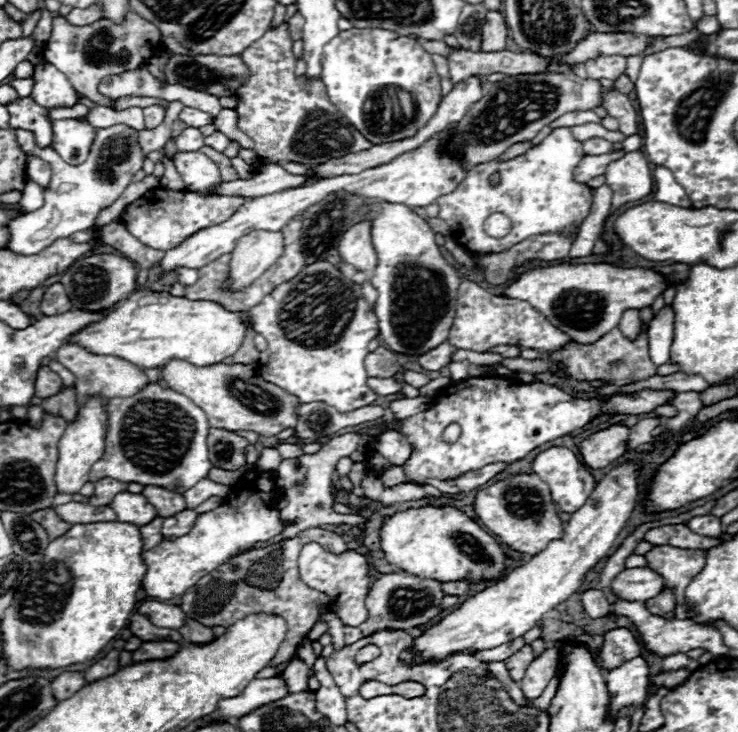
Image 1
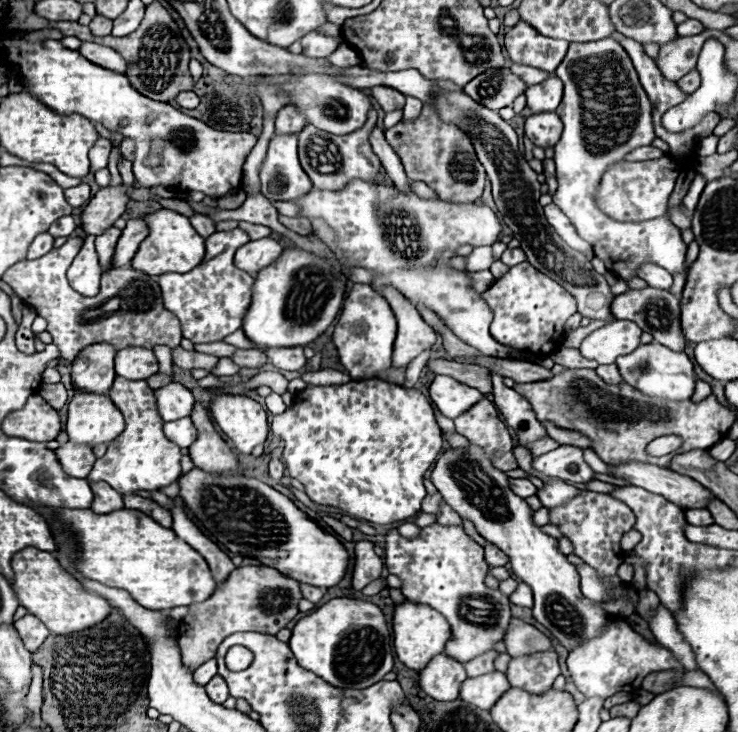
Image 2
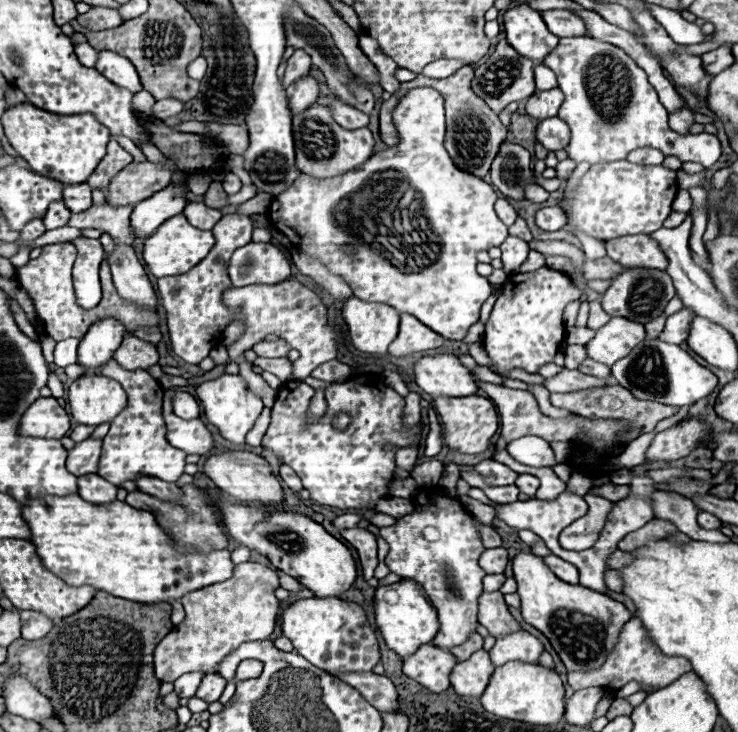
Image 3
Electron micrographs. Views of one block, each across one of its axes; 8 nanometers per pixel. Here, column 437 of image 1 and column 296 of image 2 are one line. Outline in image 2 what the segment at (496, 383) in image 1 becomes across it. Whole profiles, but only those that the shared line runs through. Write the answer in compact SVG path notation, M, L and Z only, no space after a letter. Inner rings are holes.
M368 378L368 380L350 380L346 384L340 386L308 386L300 392L296 392L294 396L294 404L284 412L274 416L272 422L272 434L280 440L284 440L284 464L288 468L290 478L296 478L304 484L306 494L312 498L312 502L322 504L322 506L336 506L344 512L348 512L352 518L358 520L366 520L372 524L392 524L392 522L402 522L408 520L412 516L416 516L420 512L422 500L426 498L426 488L424 488L424 474L430 468L430 464L436 460L436 454L442 448L442 430L436 424L434 418L434 408L430 404L430 400L416 388L406 388L406 386L396 386L396 384L388 384L380 378Z

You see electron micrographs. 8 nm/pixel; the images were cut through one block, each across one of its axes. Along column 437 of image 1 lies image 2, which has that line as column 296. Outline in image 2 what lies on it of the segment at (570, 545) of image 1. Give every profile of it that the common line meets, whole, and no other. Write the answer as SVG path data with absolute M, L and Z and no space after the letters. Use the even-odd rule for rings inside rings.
M334 598L318 606L296 622L288 644L304 670L318 674L338 688L368 688L380 682L394 666L392 634L386 618L376 604L362 600Z

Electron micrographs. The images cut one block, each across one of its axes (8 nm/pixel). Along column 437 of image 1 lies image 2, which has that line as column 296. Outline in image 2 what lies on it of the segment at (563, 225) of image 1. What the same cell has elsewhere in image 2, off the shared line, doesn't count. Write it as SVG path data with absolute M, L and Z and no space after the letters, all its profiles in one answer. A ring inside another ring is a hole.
M354 180L340 192L314 188L298 198L296 204L302 208L300 216L324 218L334 228L340 248L356 266L370 268L378 274L372 280L374 286L390 284L412 304L428 306L462 342L486 356L510 358L520 354L520 350L492 338L492 310L480 294L470 288L466 272L446 266L458 246L490 246L498 240L502 226L488 206L482 206L480 202L454 204L444 200L422 200L414 192L402 196L396 188L364 180ZM406 272L412 272L414 276L406 276Z

